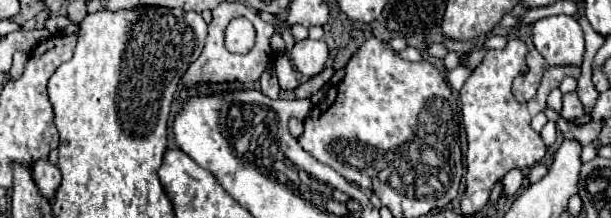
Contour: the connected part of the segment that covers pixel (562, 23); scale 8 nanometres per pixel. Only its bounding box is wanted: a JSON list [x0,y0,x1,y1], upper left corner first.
[533,16,585,66]

